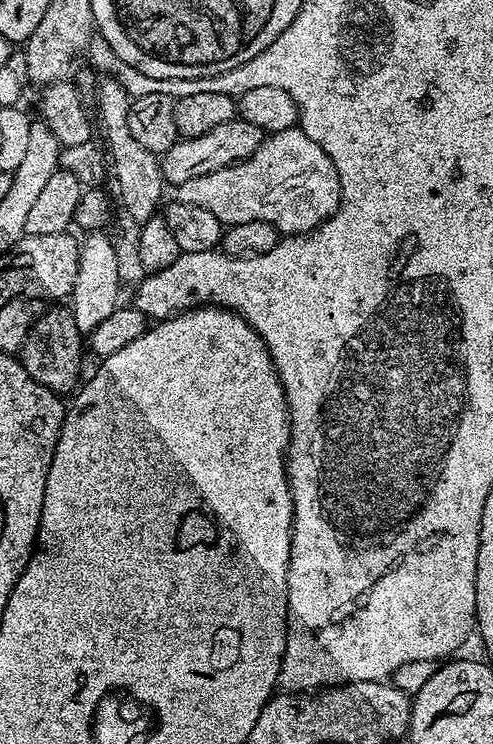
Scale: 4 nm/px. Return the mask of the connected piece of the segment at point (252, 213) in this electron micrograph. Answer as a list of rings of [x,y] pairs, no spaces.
[[[299,126],[265,135],[258,150],[254,150],[250,158],[222,170],[214,170],[214,174],[190,178],[190,182],[175,185],[174,192],[175,199],[210,210],[210,214],[214,214],[214,218],[218,218],[225,226],[257,220],[270,222],[280,233],[290,236],[303,236],[305,232],[312,232],[319,224],[326,222],[340,205],[340,183],[334,162],[328,157],[326,150],[308,137]]]

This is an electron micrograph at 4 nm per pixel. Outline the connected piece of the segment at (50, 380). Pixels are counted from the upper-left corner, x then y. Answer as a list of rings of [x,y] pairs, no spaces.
[[[52,306],[49,312],[35,317],[28,329],[24,345],[20,348],[18,359],[23,368],[42,386],[57,394],[72,394],[77,391],[80,380],[80,363],[84,360],[86,344],[75,322],[75,314],[67,307]]]

